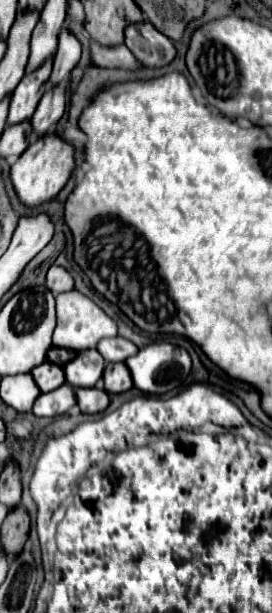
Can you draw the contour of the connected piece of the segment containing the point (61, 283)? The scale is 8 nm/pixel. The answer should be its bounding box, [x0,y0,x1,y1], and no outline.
[46,264,74,294]

